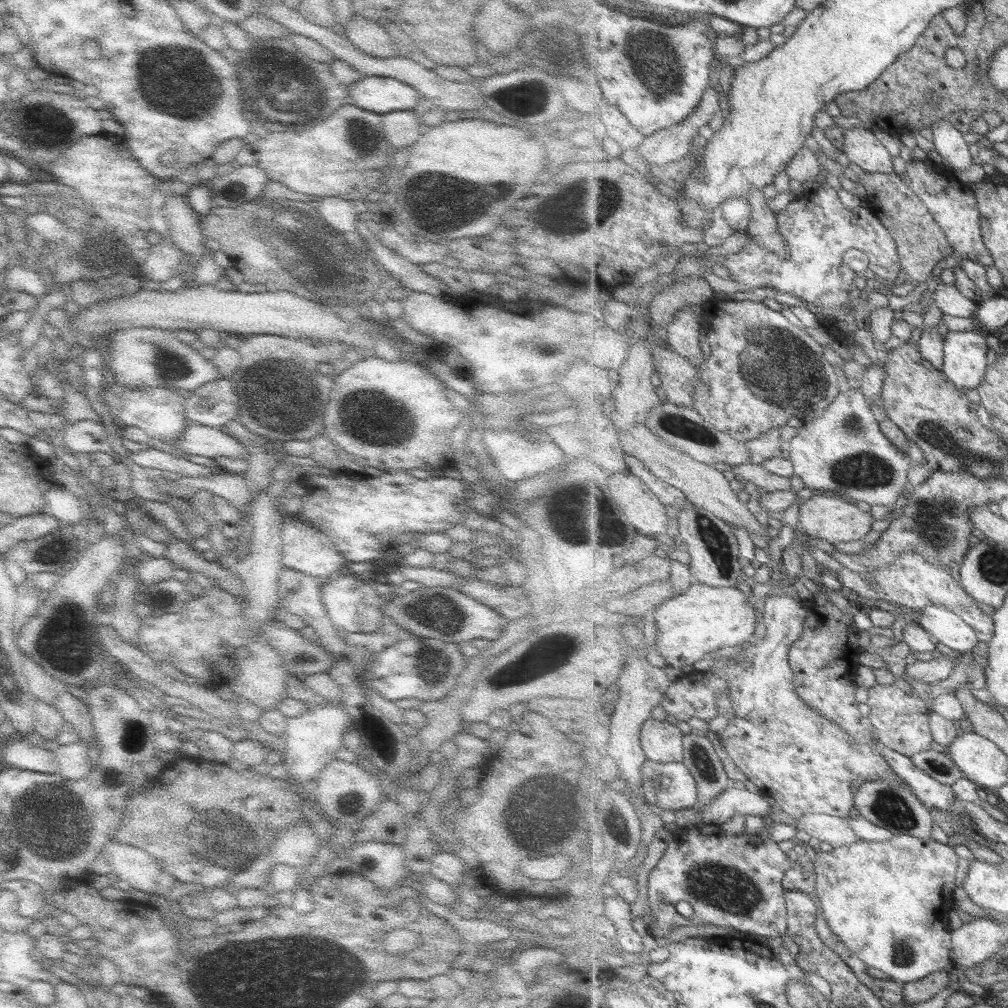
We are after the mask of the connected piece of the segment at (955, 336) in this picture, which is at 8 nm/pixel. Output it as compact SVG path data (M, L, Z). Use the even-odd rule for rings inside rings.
M949 332L945 342L944 372L964 389L979 389L989 374L987 332Z

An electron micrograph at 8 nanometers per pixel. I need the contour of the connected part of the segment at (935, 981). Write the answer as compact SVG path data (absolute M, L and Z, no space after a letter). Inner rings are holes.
M934 972L933 975L926 976L925 979L905 983L906 1002L920 1004L932 1000L938 992L955 985L953 972Z

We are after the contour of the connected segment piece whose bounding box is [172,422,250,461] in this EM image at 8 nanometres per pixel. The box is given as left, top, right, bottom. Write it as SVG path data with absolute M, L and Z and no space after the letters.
M189 422L185 432L174 441L174 448L182 450L184 454L207 456L215 459L216 456L244 457L250 460L248 450L231 435L210 426L203 426L198 422Z

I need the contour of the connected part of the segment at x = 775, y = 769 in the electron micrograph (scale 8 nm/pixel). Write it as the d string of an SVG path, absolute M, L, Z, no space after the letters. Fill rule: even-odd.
M772 594L767 598L762 615L767 635L759 644L751 644L735 656L743 656L740 664L733 660L714 660L714 667L708 671L729 683L729 696L736 716L730 720L727 728L720 732L722 742L728 750L729 758L737 768L748 776L749 780L760 788L765 796L776 801L776 811L787 812L794 819L809 814L825 814L849 818L852 808L856 807L854 784L856 782L876 782L890 780L896 782L899 774L892 769L889 761L870 744L854 739L840 724L834 723L817 709L802 699L797 692L795 672L790 663L790 652L794 644L805 635L805 625L809 617L803 608L801 599L786 594Z

